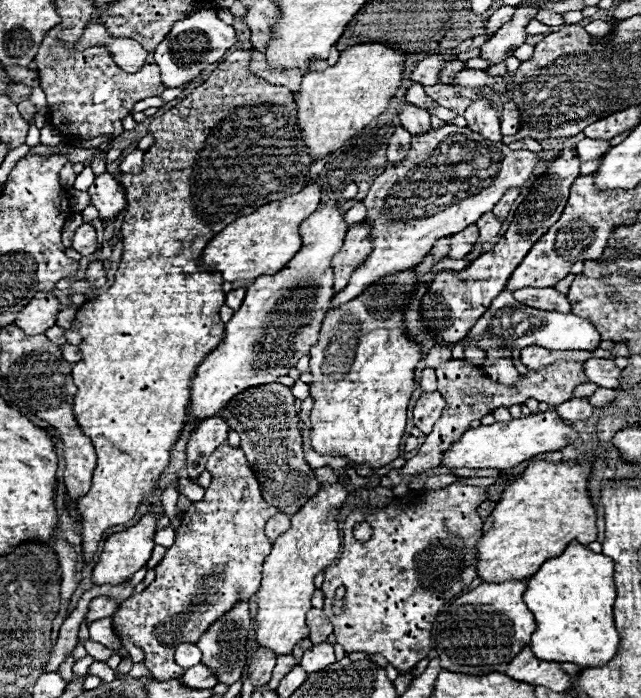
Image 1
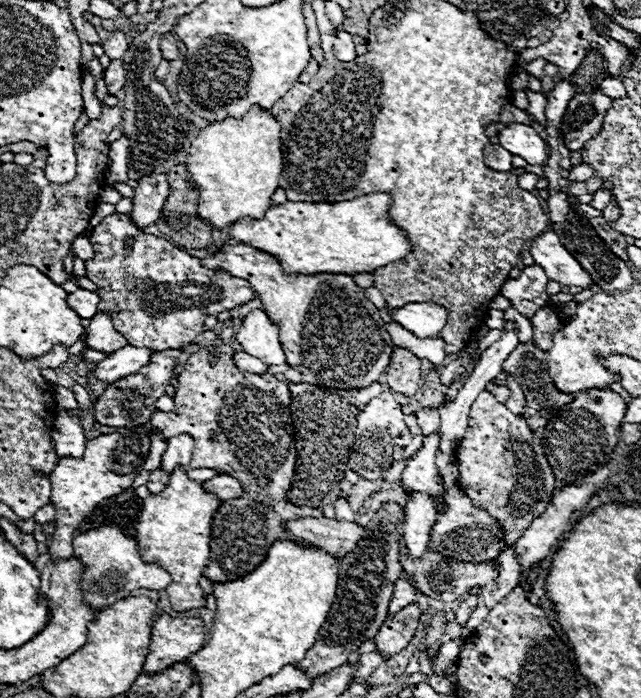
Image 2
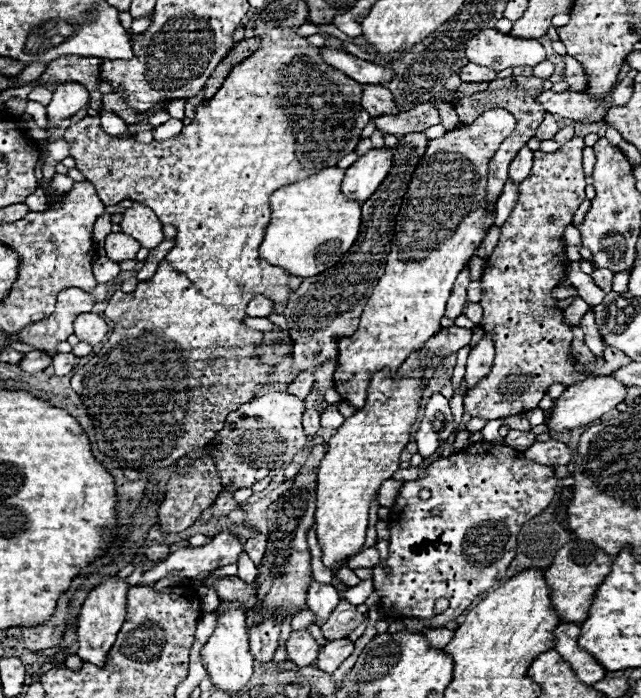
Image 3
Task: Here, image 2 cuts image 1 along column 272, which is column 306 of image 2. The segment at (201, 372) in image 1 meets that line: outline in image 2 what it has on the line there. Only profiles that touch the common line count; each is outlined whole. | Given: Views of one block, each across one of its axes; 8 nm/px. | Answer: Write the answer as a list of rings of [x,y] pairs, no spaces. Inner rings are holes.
[[[230,244],[228,248],[222,246],[214,256],[202,258],[202,264],[206,268],[222,268],[232,276],[240,276],[252,284],[252,290],[262,300],[264,310],[270,312],[274,324],[280,326],[280,340],[286,352],[286,362],[304,376],[304,382],[340,390],[366,388],[376,382],[384,368],[390,364],[390,334],[384,330],[378,308],[364,296],[364,290],[354,282],[352,274],[286,274],[272,254],[246,244]]]

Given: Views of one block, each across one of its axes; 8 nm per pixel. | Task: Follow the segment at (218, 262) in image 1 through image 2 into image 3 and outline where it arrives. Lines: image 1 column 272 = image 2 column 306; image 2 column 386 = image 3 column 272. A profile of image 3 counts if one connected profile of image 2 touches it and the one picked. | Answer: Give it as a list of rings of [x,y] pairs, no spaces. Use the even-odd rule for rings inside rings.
[[[332,166],[306,180],[278,188],[270,196],[272,220],[260,246],[260,258],[300,278],[312,278],[338,264],[356,242],[362,218],[362,204],[342,194],[342,178],[344,170]]]

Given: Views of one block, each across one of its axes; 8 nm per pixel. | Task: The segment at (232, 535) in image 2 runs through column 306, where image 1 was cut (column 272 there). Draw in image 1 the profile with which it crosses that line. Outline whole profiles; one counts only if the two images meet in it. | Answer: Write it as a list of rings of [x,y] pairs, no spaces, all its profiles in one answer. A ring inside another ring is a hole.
[[[220,444],[208,458],[206,470],[212,474],[212,484],[204,498],[200,502],[192,502],[190,510],[184,512],[182,526],[176,530],[174,546],[166,550],[164,560],[156,566],[156,580],[142,594],[130,596],[112,616],[114,632],[118,636],[128,636],[134,646],[144,650],[144,664],[156,680],[180,678],[184,674],[184,670],[174,662],[174,648],[182,642],[196,644],[214,620],[228,612],[238,600],[250,598],[260,586],[262,562],[272,550],[272,544],[264,536],[264,524],[278,510],[262,500],[260,486],[254,472],[248,468],[242,448]],[[200,578],[204,578],[202,586],[198,586]]]

